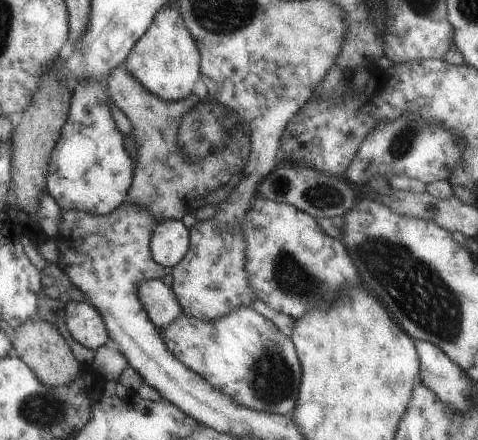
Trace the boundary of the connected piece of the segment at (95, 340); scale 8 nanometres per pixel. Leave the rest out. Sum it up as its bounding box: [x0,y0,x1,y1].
[64,301,110,350]

